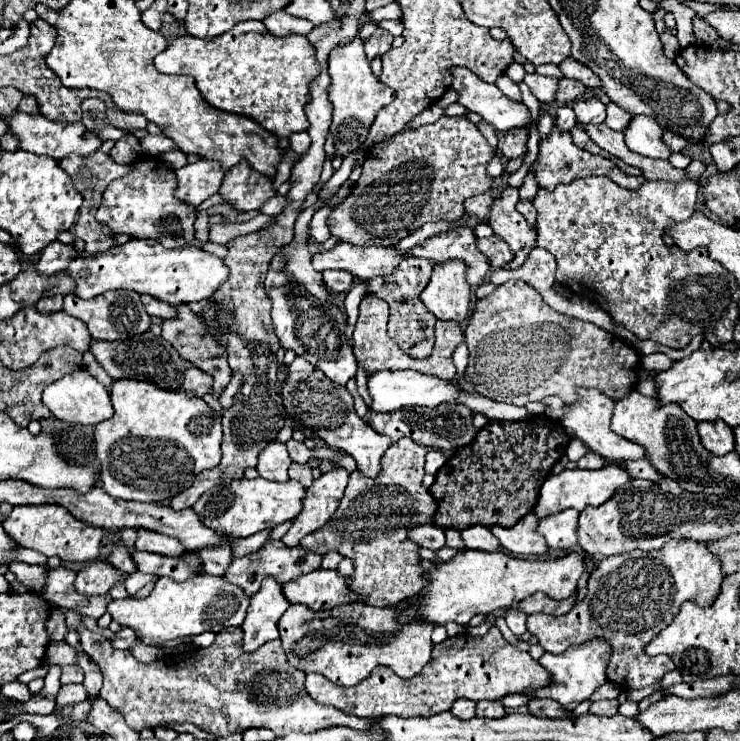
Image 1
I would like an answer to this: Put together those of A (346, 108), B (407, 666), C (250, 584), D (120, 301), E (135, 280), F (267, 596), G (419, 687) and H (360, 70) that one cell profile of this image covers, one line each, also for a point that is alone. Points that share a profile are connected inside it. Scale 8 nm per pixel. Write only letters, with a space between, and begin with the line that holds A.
A H
B
C
D
E
F
G

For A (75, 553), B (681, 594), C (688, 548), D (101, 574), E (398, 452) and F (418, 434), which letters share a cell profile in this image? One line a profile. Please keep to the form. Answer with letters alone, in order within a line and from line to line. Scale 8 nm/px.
A
B C
D
E
F

